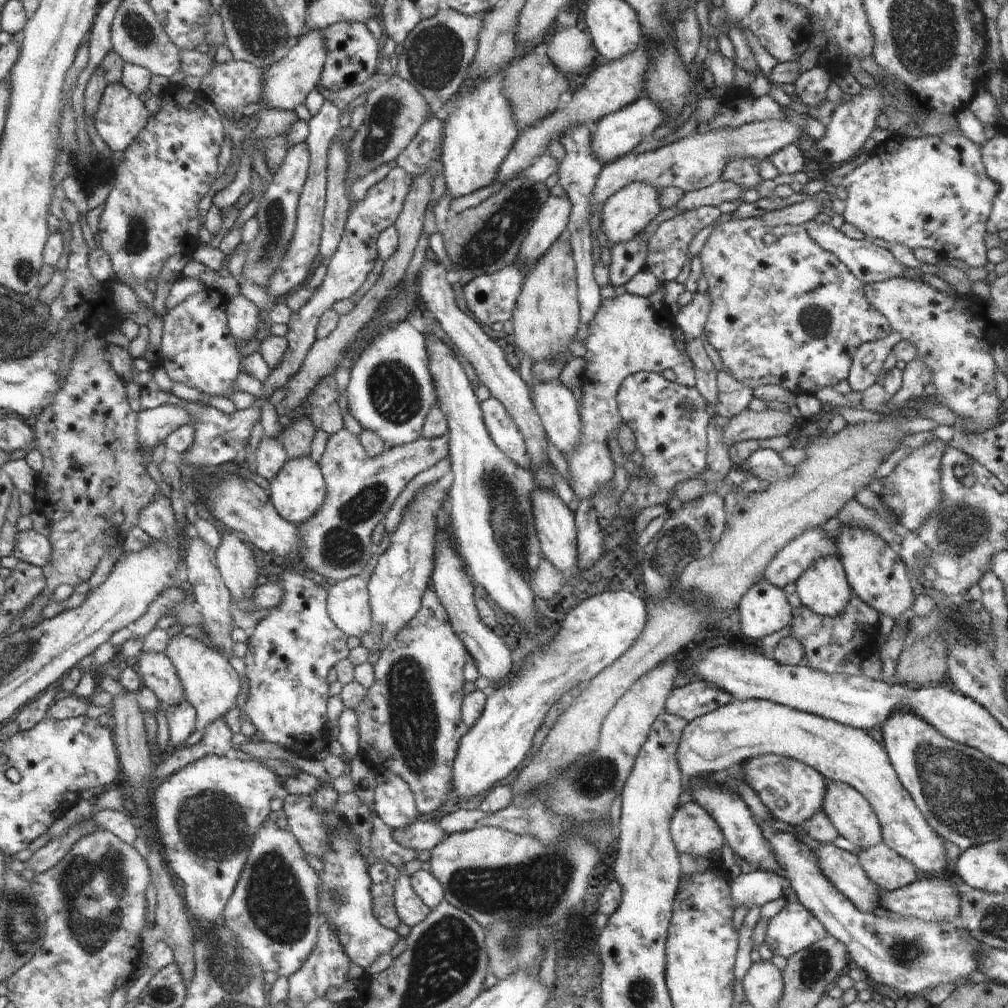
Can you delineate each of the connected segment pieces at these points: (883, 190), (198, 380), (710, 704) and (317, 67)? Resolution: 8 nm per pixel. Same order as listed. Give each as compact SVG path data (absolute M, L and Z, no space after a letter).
M960 128L922 138L893 136L883 144L877 144L876 148L869 154L866 162L857 166L850 174L842 178L840 192L846 201L846 209L844 213L841 214L844 217L844 221L855 226L864 233L866 238L875 240L875 242L880 239L883 244L887 245L902 244L912 249L912 251L918 248L930 248L934 250L934 252L937 252L941 259L960 260L960 262L968 265L968 269L985 268L987 263L987 248L984 243L984 238L986 238L987 233L986 222L988 222L988 218L990 218L993 200L997 194L997 190L995 183L988 178L984 164L981 162L981 150L979 146L975 145L972 140L966 138Z
M204 288L167 311L159 348L152 353L172 382L179 382L204 394L229 398L240 375L241 354L226 326L228 298L214 288Z
M698 680L698 682L684 684L682 687L674 686L666 696L664 711L672 716L692 721L735 701L736 698L732 694L704 680Z
M312 30L312 32L297 38L296 44L291 44L288 54L266 69L266 74L264 74L264 98L259 103L259 107L293 112L300 104L305 104L308 94L317 88L320 74L322 74L324 64L326 64L324 42L326 40L324 40L324 34L320 30Z

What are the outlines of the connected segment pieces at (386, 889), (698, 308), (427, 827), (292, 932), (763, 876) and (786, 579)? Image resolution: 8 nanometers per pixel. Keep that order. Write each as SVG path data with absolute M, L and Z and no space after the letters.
M374 883L370 886L372 894L372 914L374 918L386 929L396 930L401 921L395 910L395 896L391 884Z
M696 292L687 306L681 306L673 325L680 327L686 341L703 338L711 303L710 295Z
M416 821L402 830L392 832L393 840L398 845L418 852L422 850L432 852L446 836L448 836L448 832L444 832L436 822L432 821Z
M264 820L258 826L256 836L252 838L240 879L226 902L222 914L224 926L228 926L228 930L236 938L236 944L256 961L263 973L272 972L278 977L286 978L292 976L300 970L316 946L318 930L324 920L320 914L320 878L305 855L292 832L280 828L276 822Z
M764 870L740 874L730 882L730 894L734 902L734 910L745 906L762 907L768 902L783 897L782 876L764 872Z
M818 526L790 540L764 568L764 576L768 583L783 589L791 583L796 583L805 568L808 568L812 562L832 554L838 557L836 540L824 534L822 526Z

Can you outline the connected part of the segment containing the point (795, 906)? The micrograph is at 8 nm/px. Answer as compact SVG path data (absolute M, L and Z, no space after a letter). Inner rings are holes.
M792 902L770 919L764 944L776 956L788 959L824 936L824 926L801 903Z

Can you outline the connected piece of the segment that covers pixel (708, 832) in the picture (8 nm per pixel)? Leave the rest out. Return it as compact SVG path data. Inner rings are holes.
M685 799L671 817L670 838L678 854L714 860L722 854L724 836L708 812L696 802Z

